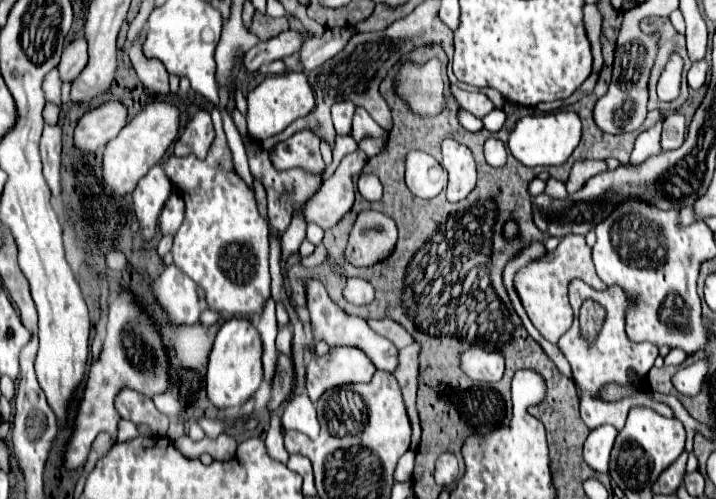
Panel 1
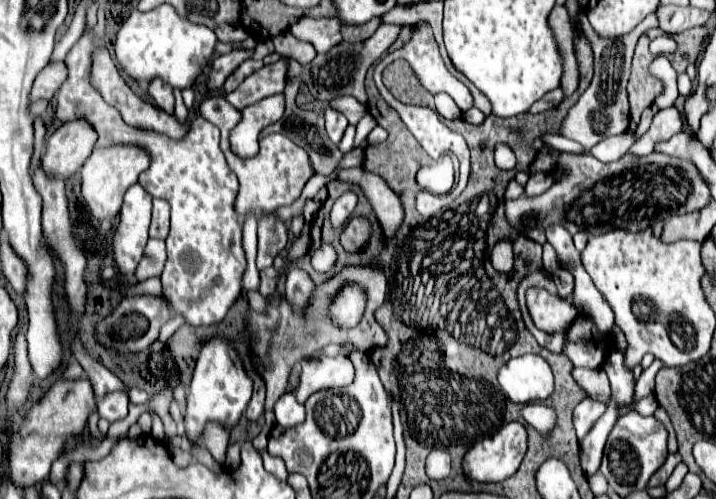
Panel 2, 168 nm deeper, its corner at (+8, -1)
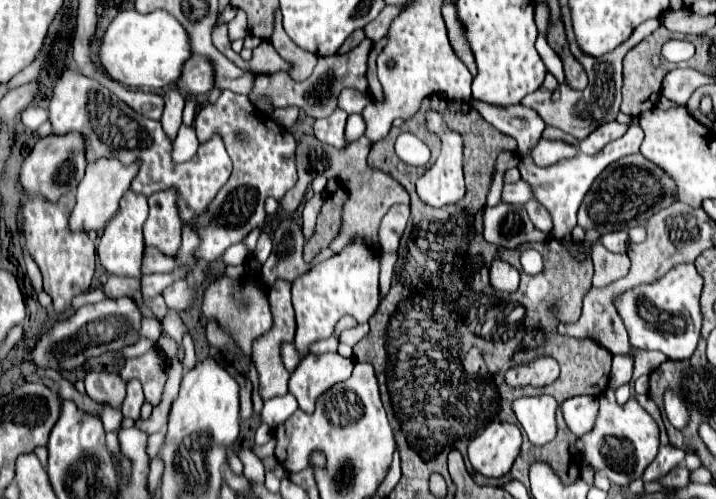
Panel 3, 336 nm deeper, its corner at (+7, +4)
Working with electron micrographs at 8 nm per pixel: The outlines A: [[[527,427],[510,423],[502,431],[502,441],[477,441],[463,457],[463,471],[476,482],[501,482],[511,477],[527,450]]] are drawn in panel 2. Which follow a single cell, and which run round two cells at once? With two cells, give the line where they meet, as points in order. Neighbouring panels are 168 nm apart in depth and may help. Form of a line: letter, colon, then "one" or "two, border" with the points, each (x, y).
A: one

